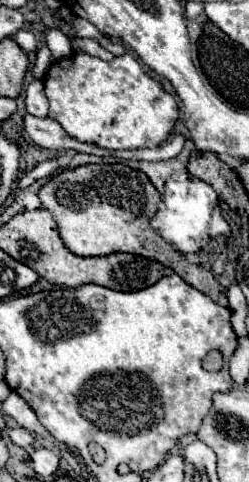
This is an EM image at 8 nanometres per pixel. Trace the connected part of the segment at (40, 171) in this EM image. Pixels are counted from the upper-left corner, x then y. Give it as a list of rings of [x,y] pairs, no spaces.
[[[51,159],[51,161],[43,161],[43,163],[39,163],[33,171],[29,171],[29,173],[25,173],[21,179],[19,179],[19,183],[17,183],[17,189],[25,189],[25,187],[29,187],[29,185],[25,185],[27,181],[35,181],[35,179],[41,179],[41,177],[47,177],[47,175],[51,175],[55,169],[57,169],[57,159]]]

